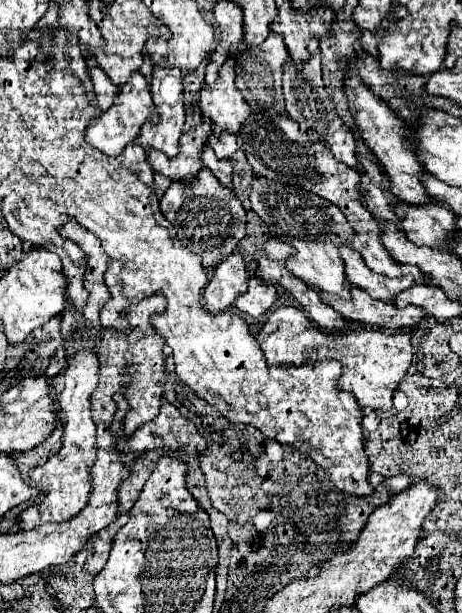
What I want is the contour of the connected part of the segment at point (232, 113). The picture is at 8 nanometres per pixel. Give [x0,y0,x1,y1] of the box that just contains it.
[199,57,251,133]

